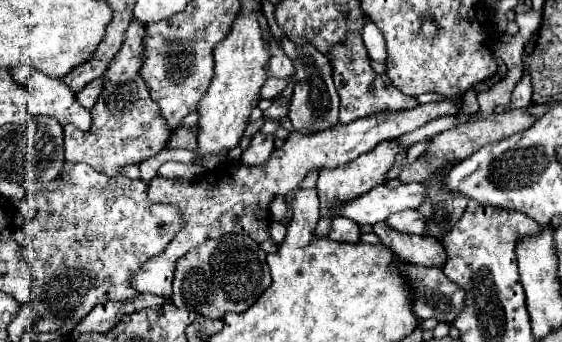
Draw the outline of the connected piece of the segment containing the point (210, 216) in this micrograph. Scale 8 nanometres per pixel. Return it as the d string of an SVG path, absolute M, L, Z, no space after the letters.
M451 100L421 104L411 110L399 110L399 112L387 110L387 112L371 114L367 118L359 118L349 124L335 124L331 130L325 130L313 136L291 132L285 144L281 148L275 148L271 158L261 166L245 166L241 162L229 162L229 174L203 174L199 180L191 180L189 184L155 176L149 182L149 200L179 206L179 210L183 212L185 224L179 230L179 234L169 242L165 252L151 258L139 270L139 274L135 274L131 284L139 292L157 294L169 300L173 294L171 284L173 284L177 258L181 258L195 246L203 244L211 236L219 238L229 232L251 236L257 244L265 242L269 238L269 224L271 224L269 204L273 202L275 196L287 196L289 192L293 192L311 170L343 166L355 160L357 156L373 150L383 140L395 140L435 118L451 116L457 112L459 108Z

